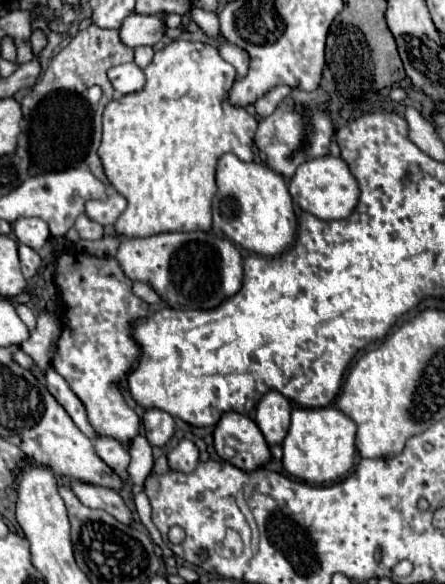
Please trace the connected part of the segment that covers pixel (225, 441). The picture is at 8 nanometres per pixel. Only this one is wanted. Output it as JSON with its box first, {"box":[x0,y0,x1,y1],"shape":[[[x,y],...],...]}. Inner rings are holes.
{"box":[213,411,271,471],"shape":[[[235,411],[225,413],[219,419],[213,437],[217,455],[243,471],[255,471],[271,461],[265,437],[247,415]]]}

